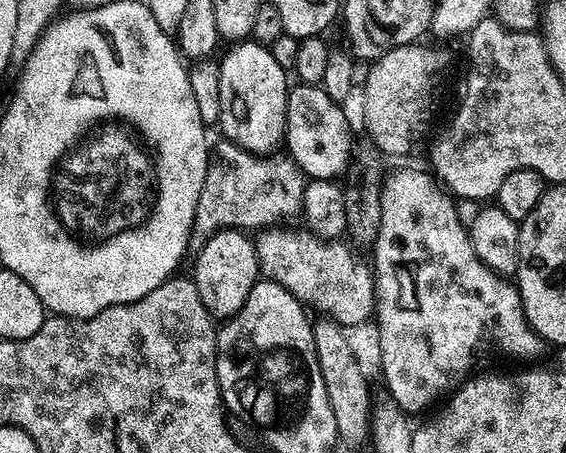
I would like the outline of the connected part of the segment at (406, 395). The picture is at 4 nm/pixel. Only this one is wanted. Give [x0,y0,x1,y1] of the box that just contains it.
[372,169,544,415]

